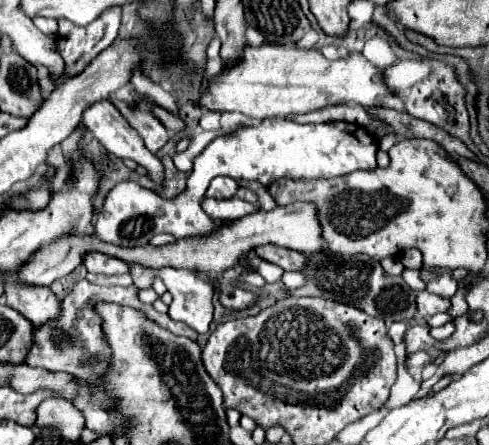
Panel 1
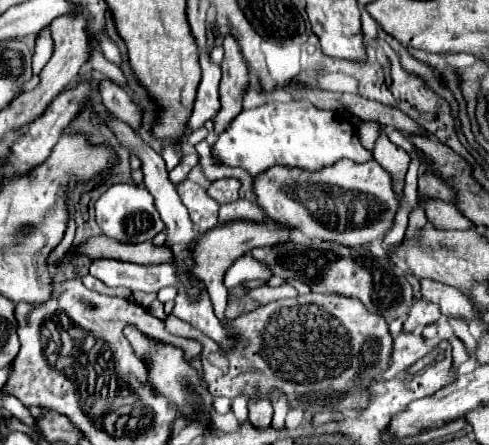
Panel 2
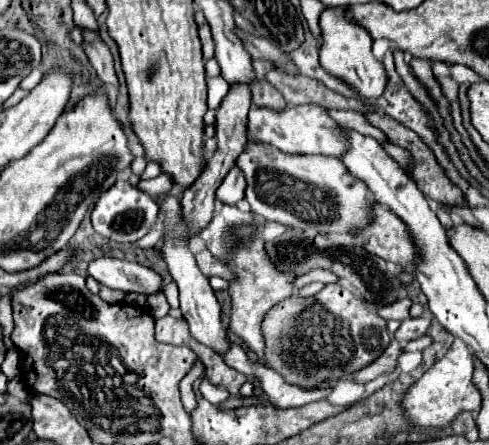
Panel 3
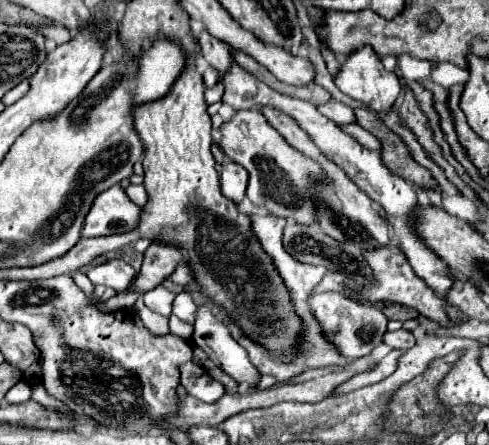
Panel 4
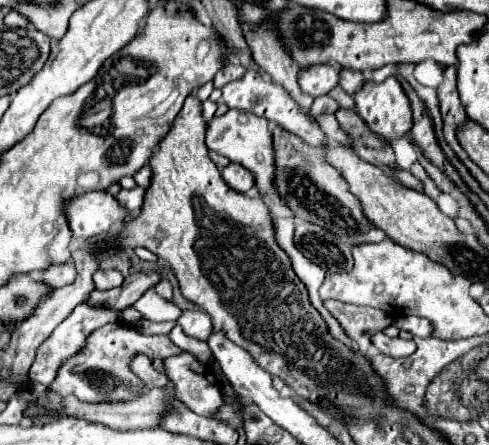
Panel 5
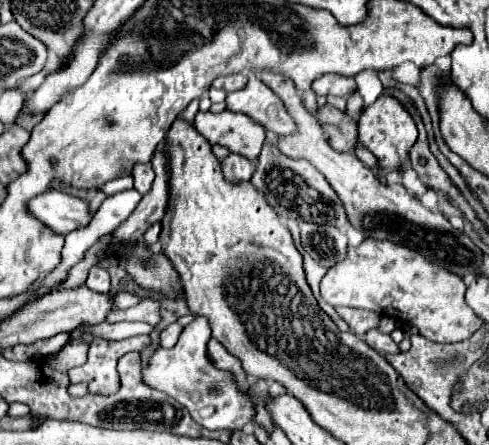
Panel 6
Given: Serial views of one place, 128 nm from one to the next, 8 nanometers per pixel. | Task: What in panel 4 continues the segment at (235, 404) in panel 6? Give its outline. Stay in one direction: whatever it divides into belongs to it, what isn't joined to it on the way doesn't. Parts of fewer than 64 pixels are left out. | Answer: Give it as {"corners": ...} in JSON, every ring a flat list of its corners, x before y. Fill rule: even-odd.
{"corners":[[182,290,176,294,174,298,174,314,180,318,180,320,186,320,186,322,192,322,192,312,196,312,196,304,192,300,192,294,190,290],[194,362,180,366,180,384,190,396,196,396,202,402,216,402,226,392,220,382,212,380,206,370]]}

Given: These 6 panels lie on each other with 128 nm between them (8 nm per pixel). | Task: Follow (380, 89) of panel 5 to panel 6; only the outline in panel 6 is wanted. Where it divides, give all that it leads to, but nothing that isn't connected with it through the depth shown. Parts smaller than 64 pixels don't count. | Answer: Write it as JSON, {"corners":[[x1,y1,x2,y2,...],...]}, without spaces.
{"corners":[[390,94,378,96,376,102,368,104,362,108,360,120,358,120,358,132,360,132,360,142,364,148,368,148,380,162,378,176,382,182,386,182,386,176,390,172,396,172,400,162,408,156,408,150,416,142,418,130,412,120,412,116,406,112,406,108]]}

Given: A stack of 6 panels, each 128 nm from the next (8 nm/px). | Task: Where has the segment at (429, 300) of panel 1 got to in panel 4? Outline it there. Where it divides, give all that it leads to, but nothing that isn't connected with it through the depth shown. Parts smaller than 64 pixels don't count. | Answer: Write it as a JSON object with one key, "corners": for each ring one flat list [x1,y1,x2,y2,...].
{"corners":[[340,292,314,294,314,296,308,298,308,306,310,306,312,314,316,316,318,324,322,326,324,338,330,344,334,344,336,350,340,352,340,356,344,356,344,358,362,358,362,356,368,356,382,342,390,344,392,348,400,348,400,350,410,350,416,344,414,332,404,330,404,328,400,328,396,332,386,332,388,318,380,310,356,304,350,298,342,296]]}

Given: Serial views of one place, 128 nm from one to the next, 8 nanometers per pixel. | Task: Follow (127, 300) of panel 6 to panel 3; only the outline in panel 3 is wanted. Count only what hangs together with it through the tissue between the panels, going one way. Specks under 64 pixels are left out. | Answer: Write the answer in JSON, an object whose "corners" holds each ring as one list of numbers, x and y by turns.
{"corners":[[162,292,152,294,152,296,146,300,146,308,148,308,148,312,152,312,152,316,154,316,154,318,166,316,166,314,168,314,168,310,170,310,170,306,168,306,168,302,166,302,166,298,164,298,164,294,162,294]]}

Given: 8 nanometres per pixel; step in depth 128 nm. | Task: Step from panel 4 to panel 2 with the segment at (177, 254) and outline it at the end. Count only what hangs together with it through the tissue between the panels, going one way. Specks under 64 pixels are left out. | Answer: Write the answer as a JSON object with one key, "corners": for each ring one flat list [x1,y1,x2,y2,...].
{"corners":[[228,32,224,34,224,60,222,60,222,80,220,80,220,102,222,108,214,118,214,130,220,134,224,126,230,124,232,116,242,110,242,94,248,86,250,74,244,56,240,54,236,38]]}

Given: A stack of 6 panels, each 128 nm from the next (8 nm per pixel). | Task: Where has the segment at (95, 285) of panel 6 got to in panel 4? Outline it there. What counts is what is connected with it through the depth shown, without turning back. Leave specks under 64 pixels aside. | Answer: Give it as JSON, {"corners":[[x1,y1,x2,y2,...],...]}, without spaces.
{"corners":[[108,260,104,264,90,268,86,274,92,280,92,284,110,286,116,292,124,292,126,288,132,288,132,284,138,276,136,270,130,264,126,264,124,260]]}

